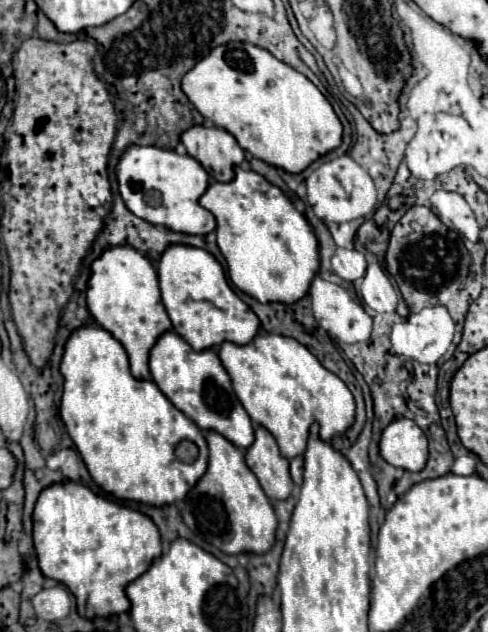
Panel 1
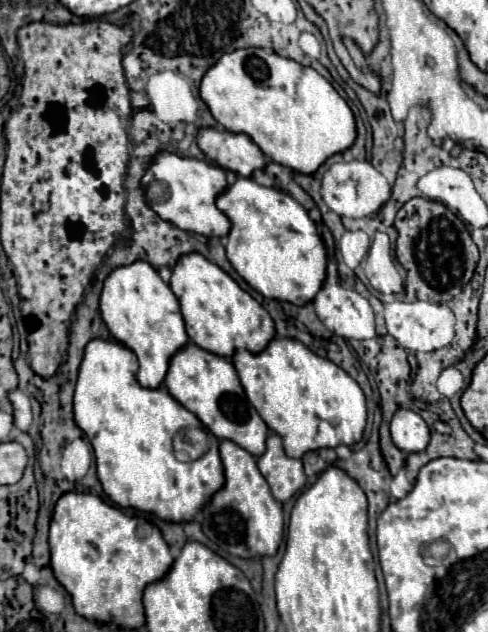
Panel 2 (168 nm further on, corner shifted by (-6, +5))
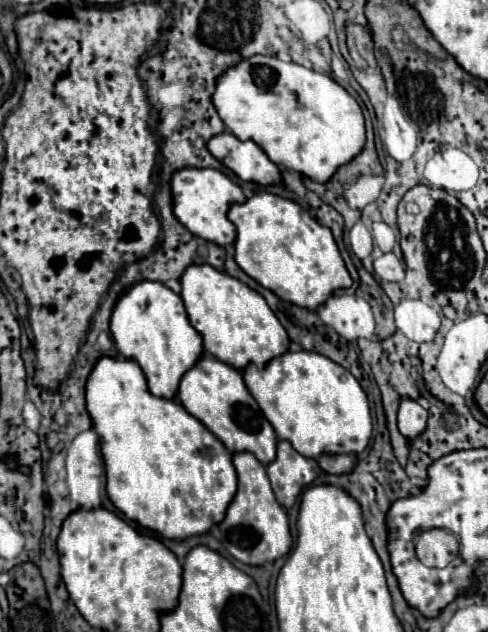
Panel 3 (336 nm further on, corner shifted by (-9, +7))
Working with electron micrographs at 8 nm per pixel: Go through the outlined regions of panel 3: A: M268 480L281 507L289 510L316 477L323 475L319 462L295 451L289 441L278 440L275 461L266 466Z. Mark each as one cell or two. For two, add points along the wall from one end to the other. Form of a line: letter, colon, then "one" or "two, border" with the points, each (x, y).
A: one

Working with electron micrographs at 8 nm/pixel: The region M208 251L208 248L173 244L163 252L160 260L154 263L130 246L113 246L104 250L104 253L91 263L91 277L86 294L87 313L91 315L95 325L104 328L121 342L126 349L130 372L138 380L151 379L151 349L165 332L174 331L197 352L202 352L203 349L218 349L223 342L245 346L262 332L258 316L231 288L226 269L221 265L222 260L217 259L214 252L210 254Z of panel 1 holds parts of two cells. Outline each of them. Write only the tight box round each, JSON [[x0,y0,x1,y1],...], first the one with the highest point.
[[155,244,262,352],[86,246,173,380]]

